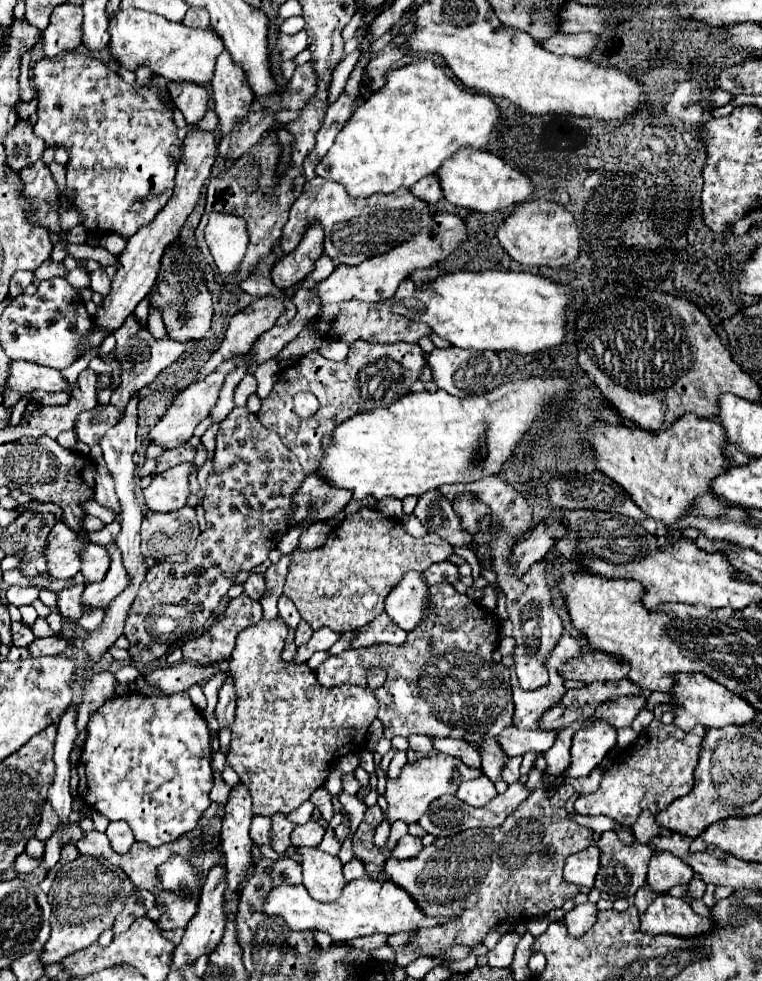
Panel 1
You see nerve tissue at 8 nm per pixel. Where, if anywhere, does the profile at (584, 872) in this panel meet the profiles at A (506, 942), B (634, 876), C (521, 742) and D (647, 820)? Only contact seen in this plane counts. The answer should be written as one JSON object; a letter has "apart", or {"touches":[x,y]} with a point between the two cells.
{"A":"apart","B":{"touches":[599,863]},"C":"apart","D":"apart"}

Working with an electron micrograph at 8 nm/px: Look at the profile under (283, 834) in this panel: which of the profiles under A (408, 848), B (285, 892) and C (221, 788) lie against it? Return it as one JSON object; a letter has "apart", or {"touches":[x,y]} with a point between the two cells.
{"A":"apart","B":"apart","C":"apart"}

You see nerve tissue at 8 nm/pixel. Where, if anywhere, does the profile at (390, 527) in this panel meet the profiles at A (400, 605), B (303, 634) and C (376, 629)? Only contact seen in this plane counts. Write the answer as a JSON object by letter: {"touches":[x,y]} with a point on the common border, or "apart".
{"A":{"touches":[396,584]},"B":{"touches":[308,623]},"C":{"touches":[369,621]}}

